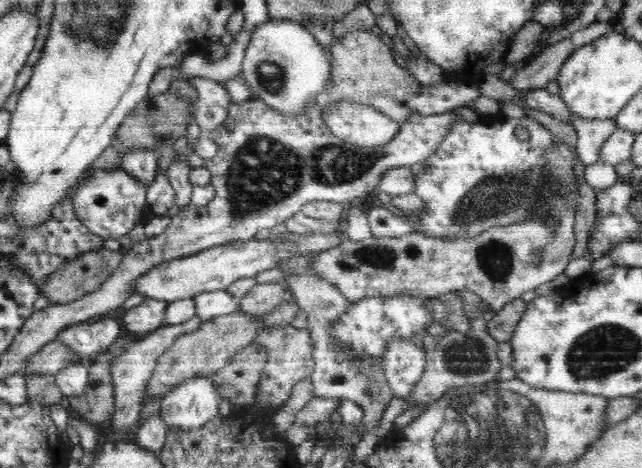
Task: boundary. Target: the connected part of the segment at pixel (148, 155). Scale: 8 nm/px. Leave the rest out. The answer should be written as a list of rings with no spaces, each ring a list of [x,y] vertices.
[[[136,148],[118,155],[122,168],[139,180],[145,186],[146,192],[158,170],[157,154],[150,148]]]

